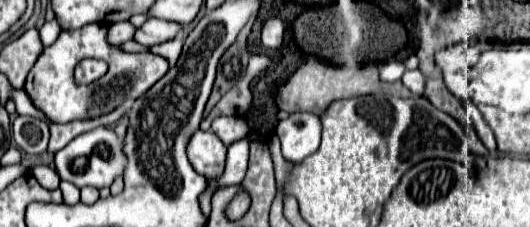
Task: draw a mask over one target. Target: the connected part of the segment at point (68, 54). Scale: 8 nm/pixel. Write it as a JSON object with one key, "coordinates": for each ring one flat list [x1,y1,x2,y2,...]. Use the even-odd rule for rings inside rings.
{"coordinates":[[86,25,84,29,62,31,58,39,42,51,32,71,28,73,24,89,30,95,34,107,44,111,48,119,56,123,68,123,74,119,90,119,110,113,124,99,136,99,142,93,146,93,166,71,168,61,164,57,152,53,124,53,108,43,104,25],[84,57,102,59,108,63,110,69,104,77,100,77,92,85,78,87,74,83,74,67]]}

